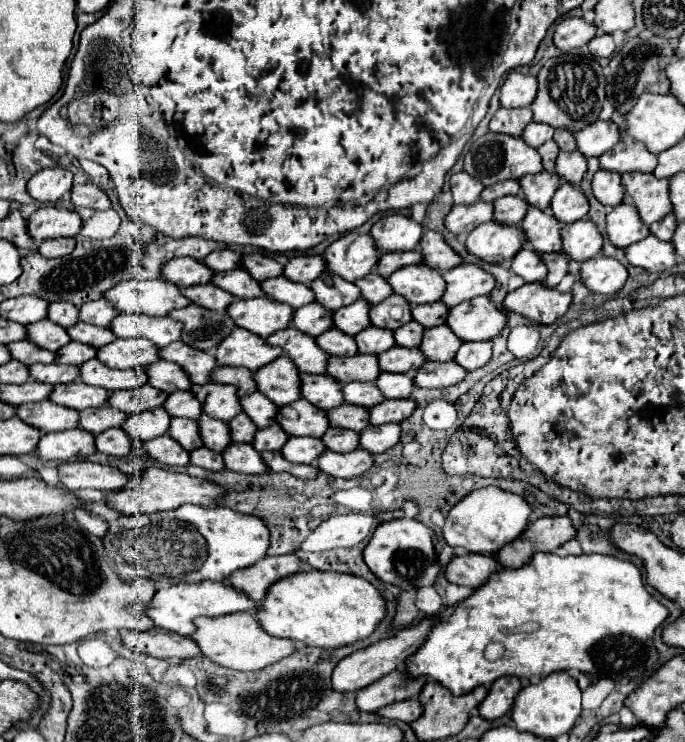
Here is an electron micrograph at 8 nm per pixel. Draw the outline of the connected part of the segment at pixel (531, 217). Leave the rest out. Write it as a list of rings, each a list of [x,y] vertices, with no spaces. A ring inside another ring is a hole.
[[[530,208],[520,226],[524,228],[528,242],[534,246],[536,252],[544,254],[562,250],[562,224],[554,214],[550,214],[550,210]]]

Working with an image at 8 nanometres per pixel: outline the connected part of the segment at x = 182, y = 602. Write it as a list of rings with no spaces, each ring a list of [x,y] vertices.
[[[198,582],[198,584],[174,584],[156,590],[152,602],[146,604],[146,616],[152,618],[154,626],[176,632],[182,636],[190,636],[194,632],[192,620],[198,616],[224,616],[232,612],[248,612],[248,610],[258,610],[260,604],[248,600],[246,594],[234,590],[232,586],[224,582]]]

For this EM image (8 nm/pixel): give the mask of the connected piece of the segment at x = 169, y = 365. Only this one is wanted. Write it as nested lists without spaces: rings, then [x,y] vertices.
[[[160,360],[148,366],[148,384],[166,394],[172,394],[176,390],[188,390],[192,386],[184,368],[168,360]]]

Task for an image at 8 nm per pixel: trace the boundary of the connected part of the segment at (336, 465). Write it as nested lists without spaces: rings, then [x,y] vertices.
[[[326,450],[318,458],[318,468],[334,478],[358,478],[368,472],[374,464],[374,456],[368,450],[354,450],[348,454],[338,454]]]

